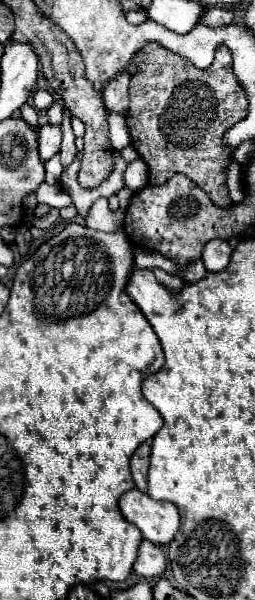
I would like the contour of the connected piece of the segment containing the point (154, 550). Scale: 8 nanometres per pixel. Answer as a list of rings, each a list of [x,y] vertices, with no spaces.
[[[142,539],[138,547],[138,557],[134,561],[134,571],[142,577],[152,577],[152,575],[160,575],[164,571],[164,565],[166,565],[166,557],[162,555],[160,547]]]

